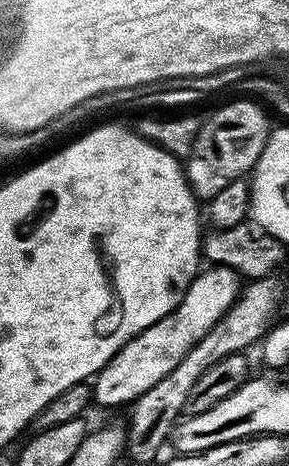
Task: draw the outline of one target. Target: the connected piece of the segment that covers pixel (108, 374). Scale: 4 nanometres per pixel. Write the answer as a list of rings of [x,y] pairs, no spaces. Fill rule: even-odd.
[[[209,266],[206,269],[193,277],[184,298],[171,314],[159,318],[159,322],[128,340],[104,364],[91,384],[91,396],[96,403],[98,400],[105,408],[132,405],[144,392],[151,390],[151,386],[163,382],[163,378],[167,378],[167,374],[171,374],[171,370],[175,370],[175,366],[179,366],[185,355],[200,342],[203,334],[207,334],[207,330],[211,330],[211,326],[215,326],[215,322],[219,322],[219,318],[223,318],[225,311],[237,301],[243,287],[242,277],[230,268]]]

